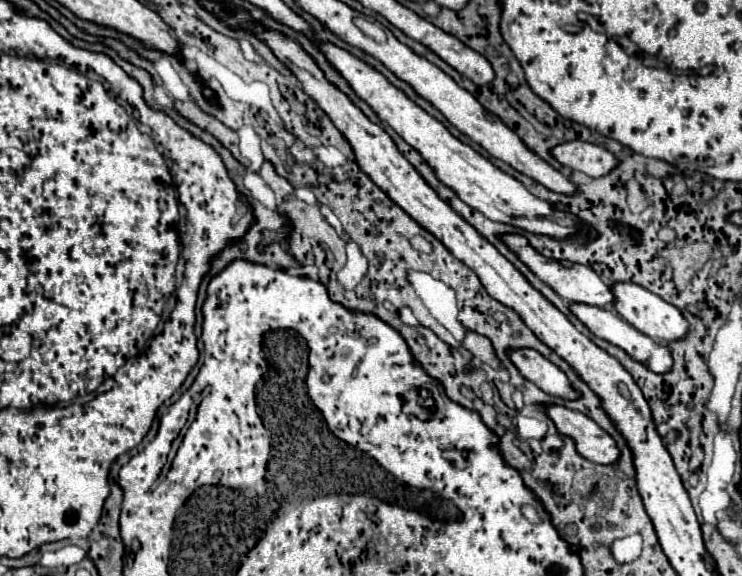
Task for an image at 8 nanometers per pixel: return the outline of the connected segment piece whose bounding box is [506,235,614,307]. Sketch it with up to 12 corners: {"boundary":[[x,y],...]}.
{"boundary":[[522,235],[506,245],[562,299],[614,307],[592,269],[534,253]]}

